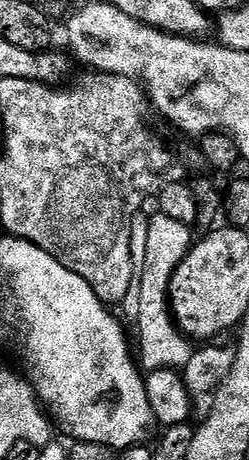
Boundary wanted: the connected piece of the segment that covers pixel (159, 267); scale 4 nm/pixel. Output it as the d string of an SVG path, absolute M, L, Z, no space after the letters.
M164 213L149 219L146 232L145 267L140 270L140 307L136 320L138 336L149 354L154 357L154 364L159 367L181 368L194 358L193 343L179 331L169 308L169 292L172 274L176 266L189 252L193 238L191 227L166 216Z

